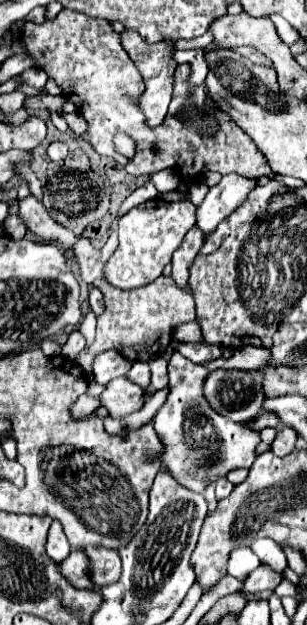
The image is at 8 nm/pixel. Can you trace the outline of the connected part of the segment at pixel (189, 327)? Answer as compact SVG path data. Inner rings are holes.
M190 321L186 325L178 325L178 329L174 329L174 339L184 341L184 343L194 343L194 341L202 341L200 329L196 321Z

